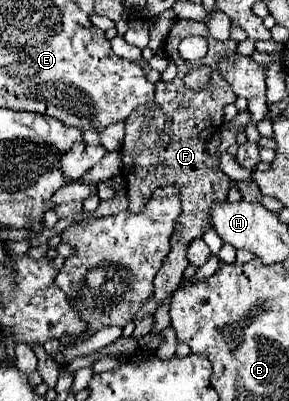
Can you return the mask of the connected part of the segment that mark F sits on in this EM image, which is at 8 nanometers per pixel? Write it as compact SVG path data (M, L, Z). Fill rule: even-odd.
M176 20L174 26L170 28L164 50L166 56L174 60L178 68L176 82L156 84L154 106L138 106L138 110L130 114L130 118L126 120L126 140L120 148L120 156L124 164L122 176L126 180L130 212L140 212L140 208L144 208L146 202L150 202L150 198L154 196L154 190L162 186L176 186L180 194L182 214L178 216L178 222L174 226L172 250L154 278L154 300L158 306L180 286L184 270L188 266L188 258L186 258L188 244L196 238L202 238L202 234L210 228L210 208L214 202L226 200L228 184L230 184L230 178L220 168L220 158L208 152L208 142L220 130L224 122L224 106L234 102L236 94L226 86L226 82L222 82L222 74L218 72L212 72L208 90L192 92L184 88L182 78L188 70L192 70L192 64L178 54L178 44L190 34L208 36L206 24L194 20L188 22Z

